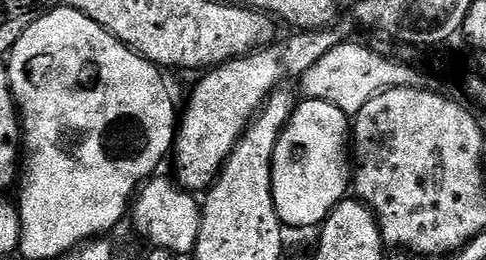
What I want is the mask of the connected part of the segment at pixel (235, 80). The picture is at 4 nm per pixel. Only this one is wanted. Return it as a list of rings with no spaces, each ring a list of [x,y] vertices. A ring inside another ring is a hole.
[[[342,16],[324,29],[293,33],[282,42],[277,41],[241,58],[231,58],[207,71],[193,90],[175,133],[172,162],[174,158],[174,176],[178,184],[191,192],[208,190],[224,167],[231,148],[242,138],[273,90],[283,87],[286,80],[301,79],[308,68],[332,48],[349,41],[351,32],[349,20]]]

